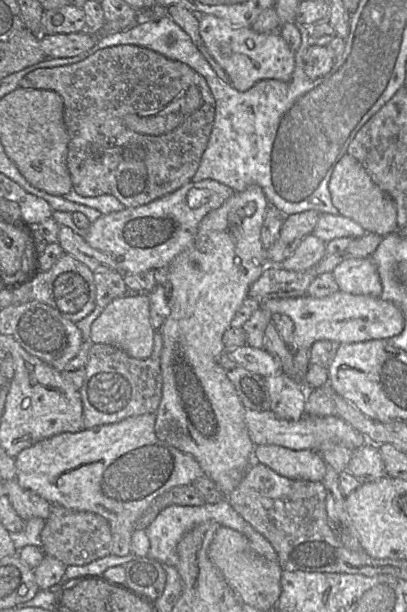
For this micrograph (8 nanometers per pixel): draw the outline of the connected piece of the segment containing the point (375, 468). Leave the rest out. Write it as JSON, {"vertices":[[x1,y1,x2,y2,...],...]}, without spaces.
{"vertices":[[367,443,353,451,346,471,362,483,373,482,386,476,378,445]]}

